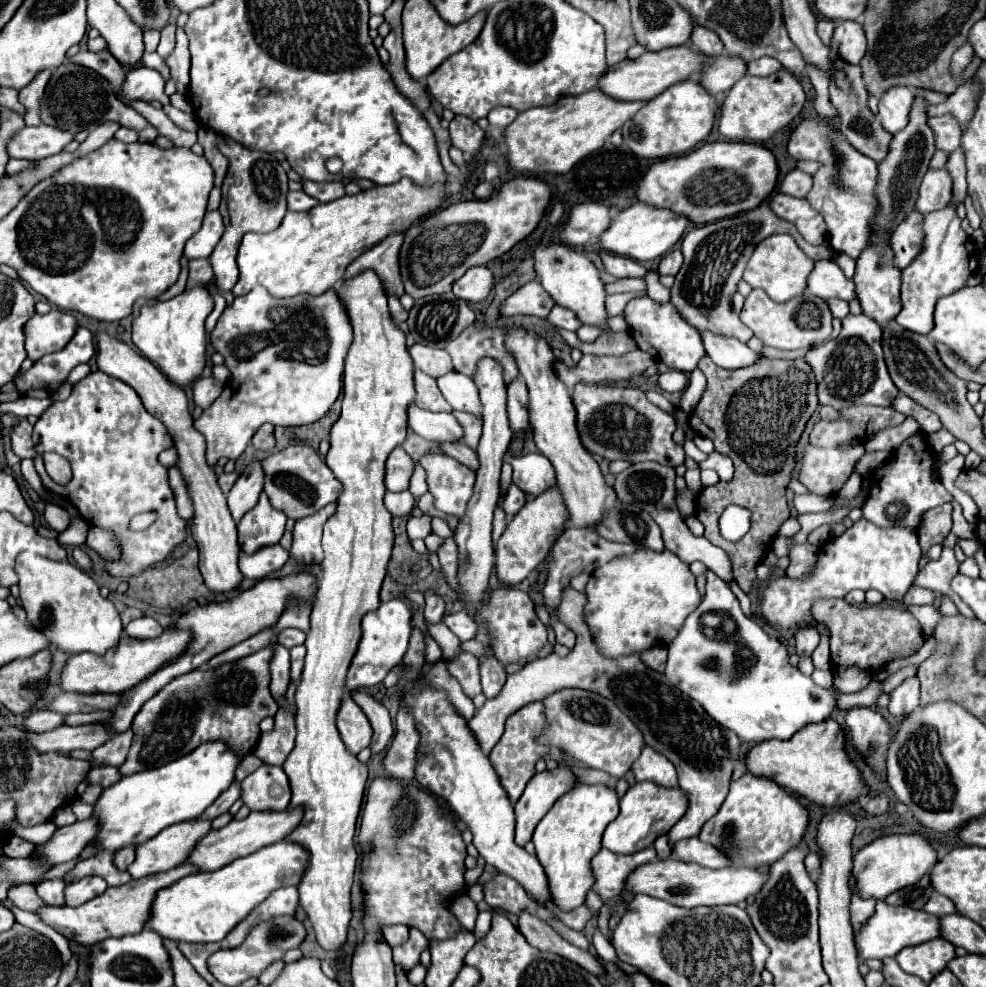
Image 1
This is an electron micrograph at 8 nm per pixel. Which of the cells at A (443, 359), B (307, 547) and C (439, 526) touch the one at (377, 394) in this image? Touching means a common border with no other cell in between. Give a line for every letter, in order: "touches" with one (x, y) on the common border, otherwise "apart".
A: touches (411, 357)
B: touches (322, 533)
C: apart

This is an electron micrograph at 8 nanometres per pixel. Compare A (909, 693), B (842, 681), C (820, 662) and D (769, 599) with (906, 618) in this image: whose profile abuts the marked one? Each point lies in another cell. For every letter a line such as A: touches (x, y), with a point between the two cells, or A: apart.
A: apart
B: touches (859, 669)
C: touches (829, 653)
D: touches (819, 600)

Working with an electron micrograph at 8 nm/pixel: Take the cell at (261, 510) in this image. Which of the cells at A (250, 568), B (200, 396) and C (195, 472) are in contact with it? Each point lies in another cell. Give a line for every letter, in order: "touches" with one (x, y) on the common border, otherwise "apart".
A: touches (259, 548)
B: apart
C: touches (237, 538)

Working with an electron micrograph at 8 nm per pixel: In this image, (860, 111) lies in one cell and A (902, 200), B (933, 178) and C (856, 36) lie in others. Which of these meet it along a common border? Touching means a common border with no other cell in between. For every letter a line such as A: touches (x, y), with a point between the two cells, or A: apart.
A: touches (887, 149)
B: apart
C: touches (844, 59)

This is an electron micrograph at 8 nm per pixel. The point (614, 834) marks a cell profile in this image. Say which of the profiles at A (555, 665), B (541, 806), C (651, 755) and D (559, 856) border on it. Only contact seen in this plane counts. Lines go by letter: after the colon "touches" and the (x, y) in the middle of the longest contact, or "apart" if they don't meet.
A: touches (685, 812)
B: apart
C: touches (657, 783)
D: touches (609, 823)

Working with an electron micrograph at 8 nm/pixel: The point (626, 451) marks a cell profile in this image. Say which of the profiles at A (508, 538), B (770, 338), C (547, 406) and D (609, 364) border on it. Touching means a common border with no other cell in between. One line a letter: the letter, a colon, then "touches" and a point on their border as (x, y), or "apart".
A: apart
B: apart
C: touches (575, 425)
D: touches (598, 382)

